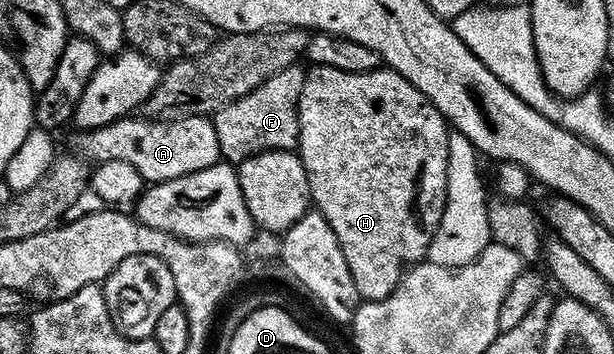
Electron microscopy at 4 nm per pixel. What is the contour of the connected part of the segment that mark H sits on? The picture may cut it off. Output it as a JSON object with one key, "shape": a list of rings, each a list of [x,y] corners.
{"shape":[[[332,67],[311,68],[306,74],[304,95],[298,97],[298,114],[302,130],[297,152],[308,171],[313,204],[316,206],[317,212],[321,213],[322,218],[332,227],[332,231],[336,231],[336,239],[342,244],[344,259],[348,259],[352,279],[356,279],[359,298],[363,302],[388,299],[398,291],[398,284],[402,282],[404,270],[425,262],[429,258],[430,244],[444,219],[448,199],[448,147],[450,146],[451,126],[441,111],[415,85],[410,85],[408,79],[404,79],[389,67],[383,67],[375,73],[365,73],[364,75],[352,75],[344,71],[336,71]]]}

